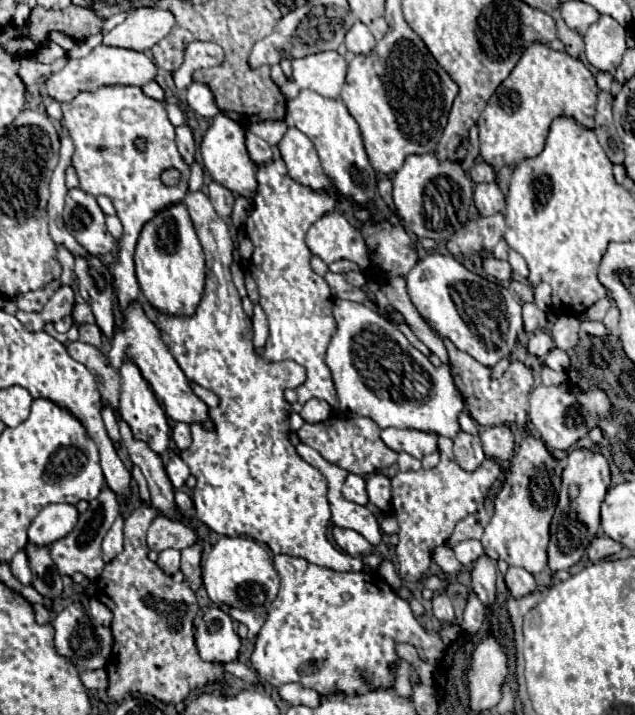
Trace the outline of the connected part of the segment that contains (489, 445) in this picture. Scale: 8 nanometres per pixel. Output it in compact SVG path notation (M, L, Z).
M507 425L487 427L481 431L481 443L485 455L495 461L507 461L515 453L515 435Z

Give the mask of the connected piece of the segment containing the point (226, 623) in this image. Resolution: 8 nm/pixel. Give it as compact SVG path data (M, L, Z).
M211 607L195 629L195 645L203 661L231 663L237 659L241 639L233 629L231 617L219 607Z

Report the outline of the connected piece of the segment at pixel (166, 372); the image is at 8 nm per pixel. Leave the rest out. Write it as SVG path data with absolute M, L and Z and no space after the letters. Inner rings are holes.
M133 303L131 307L127 307L123 311L123 327L117 329L117 333L113 335L113 341L111 341L109 363L113 365L113 369L119 369L123 365L123 359L127 359L127 357L141 369L141 375L149 381L157 399L163 403L165 413L171 419L183 421L183 423L189 423L189 425L199 423L209 431L215 429L213 423L209 421L209 407L193 393L193 387L191 387L189 379L185 377L185 373L181 371L177 361L169 353L167 345L161 341L157 327L145 315L141 303Z

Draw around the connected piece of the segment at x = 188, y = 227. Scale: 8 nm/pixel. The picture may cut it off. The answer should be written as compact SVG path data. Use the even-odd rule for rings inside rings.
M183 203L161 209L143 231L135 247L135 271L145 299L163 313L193 315L205 287L205 255Z

